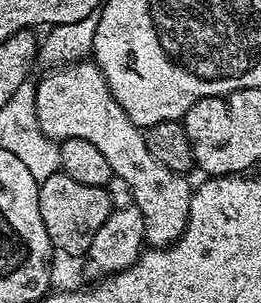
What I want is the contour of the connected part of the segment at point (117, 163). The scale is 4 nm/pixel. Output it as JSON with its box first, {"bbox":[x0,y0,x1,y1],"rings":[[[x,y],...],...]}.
{"bbox":[35,61,193,247],"rings":[[[74,61],[45,73],[48,74],[41,81],[35,82],[36,110],[42,131],[57,143],[75,137],[94,143],[94,147],[102,151],[106,163],[110,163],[112,176],[126,179],[130,186],[132,203],[142,211],[144,241],[152,247],[177,241],[184,234],[190,215],[193,186],[188,185],[189,178],[170,171],[170,167],[162,167],[162,163],[150,155],[144,130],[122,111],[95,61]]]}

